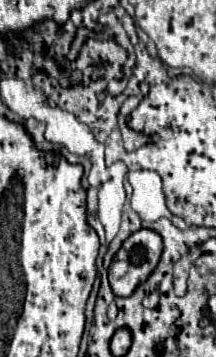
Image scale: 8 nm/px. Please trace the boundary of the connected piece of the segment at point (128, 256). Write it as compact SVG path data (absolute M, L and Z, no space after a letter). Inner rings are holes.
M153 230L133 232L113 258L109 268L109 284L115 296L131 296L155 270L163 252L161 236Z

